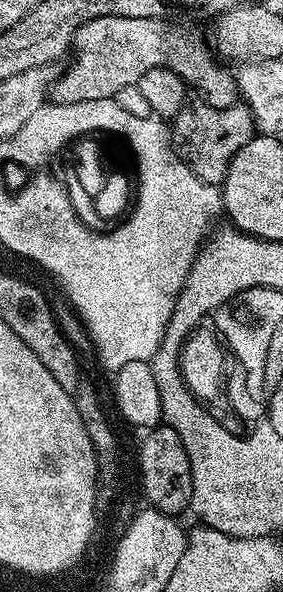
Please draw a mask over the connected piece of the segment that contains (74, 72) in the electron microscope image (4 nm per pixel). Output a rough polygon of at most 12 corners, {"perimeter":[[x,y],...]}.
{"perimeter":[[95,17],[52,102],[111,99],[165,67],[215,109],[234,72],[165,17]]}

